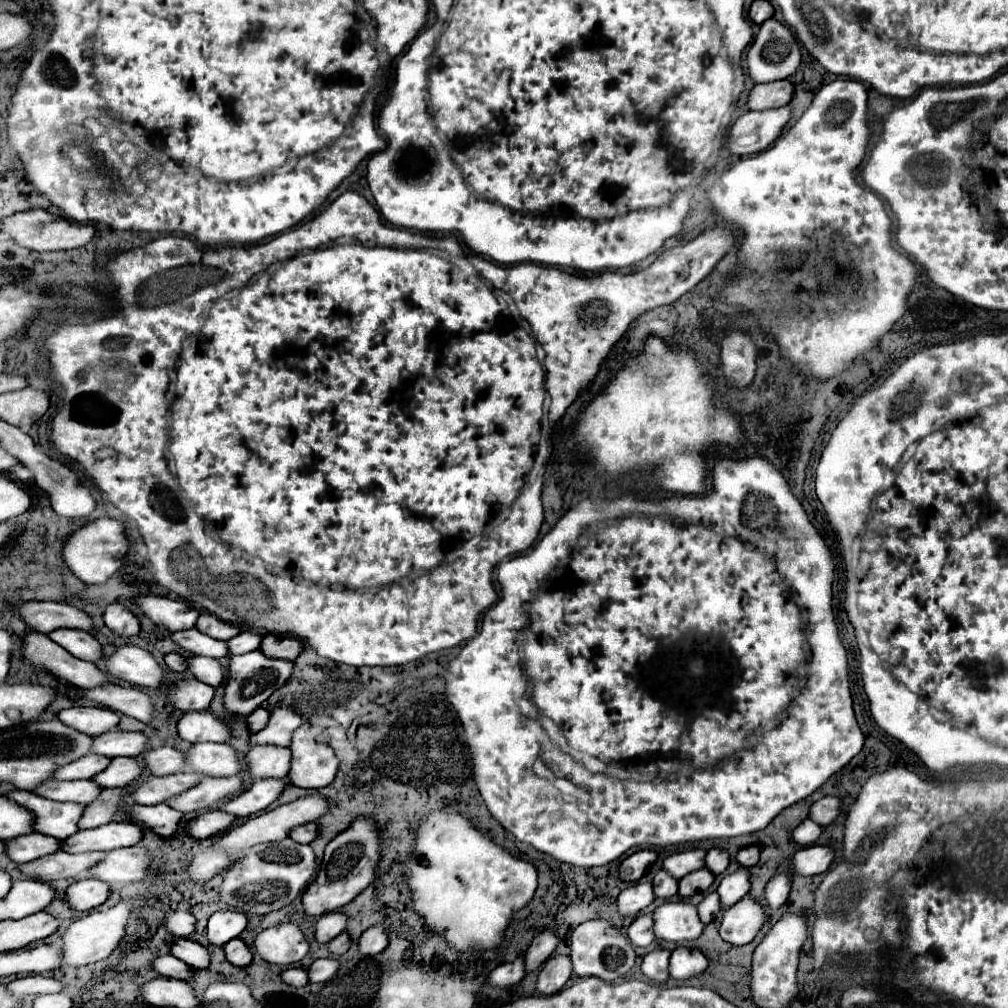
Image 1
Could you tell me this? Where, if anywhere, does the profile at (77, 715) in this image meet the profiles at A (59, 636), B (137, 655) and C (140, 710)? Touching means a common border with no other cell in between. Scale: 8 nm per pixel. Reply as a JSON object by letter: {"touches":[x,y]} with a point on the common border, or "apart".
{"A":"apart","B":"apart","C":{"touches":[109,708]}}

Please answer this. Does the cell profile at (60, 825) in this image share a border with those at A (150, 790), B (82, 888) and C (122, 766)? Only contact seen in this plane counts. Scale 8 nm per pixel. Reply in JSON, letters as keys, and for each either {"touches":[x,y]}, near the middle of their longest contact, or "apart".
{"A":"apart","B":"apart","C":"apart"}

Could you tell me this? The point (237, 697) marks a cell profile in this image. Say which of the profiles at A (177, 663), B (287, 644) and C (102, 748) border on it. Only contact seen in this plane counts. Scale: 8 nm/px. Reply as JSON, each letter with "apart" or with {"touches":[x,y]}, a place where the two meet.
{"A":"apart","B":{"touches":[274,658]},"C":"apart"}

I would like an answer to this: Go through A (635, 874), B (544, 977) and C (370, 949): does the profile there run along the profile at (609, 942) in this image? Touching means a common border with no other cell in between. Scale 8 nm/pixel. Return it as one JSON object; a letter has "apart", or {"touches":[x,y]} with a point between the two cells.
{"A":"apart","B":{"touches":[571,964]},"C":"apart"}

